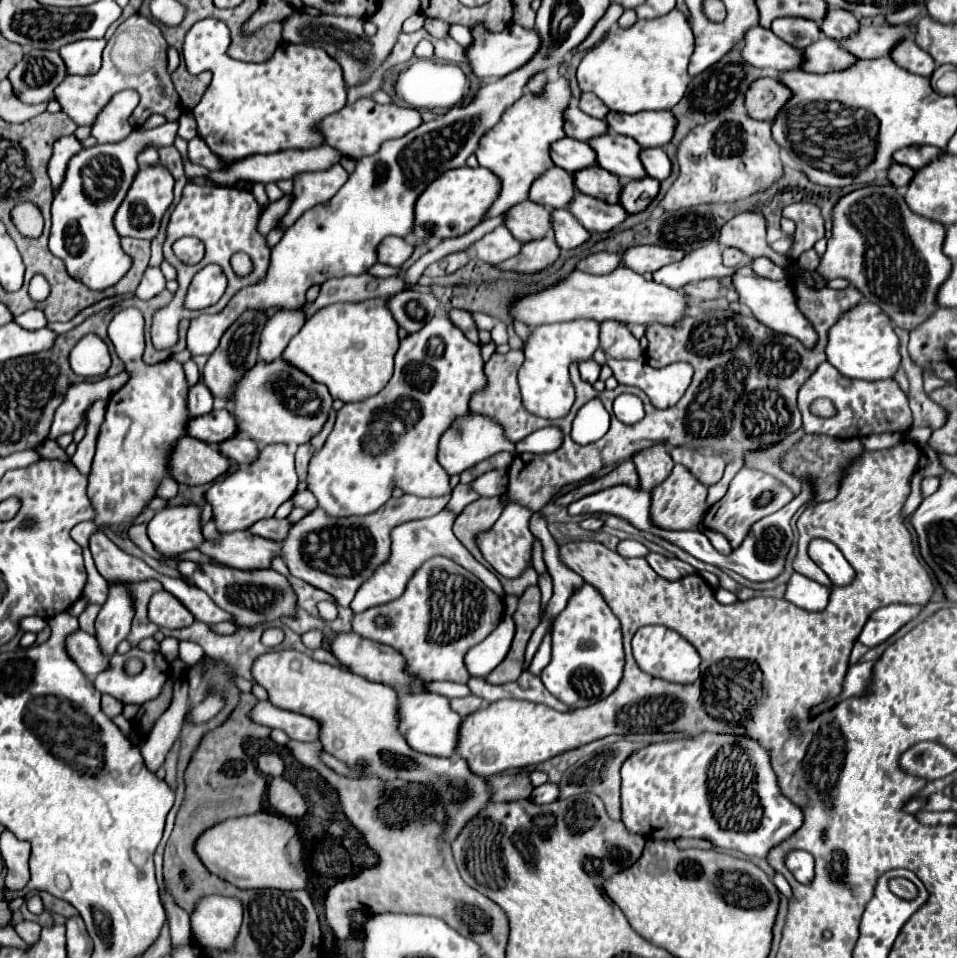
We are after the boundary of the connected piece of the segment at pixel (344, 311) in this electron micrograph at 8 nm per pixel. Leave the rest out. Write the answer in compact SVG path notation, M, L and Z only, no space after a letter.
M382 298L364 300L360 304L330 304L320 308L314 316L308 318L304 328L290 340L282 358L306 372L320 384L326 384L334 398L342 402L356 402L380 392L392 378L394 354L398 350L398 324L392 320L390 310Z

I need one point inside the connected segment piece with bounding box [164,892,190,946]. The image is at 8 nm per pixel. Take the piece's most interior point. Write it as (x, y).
(179, 921)

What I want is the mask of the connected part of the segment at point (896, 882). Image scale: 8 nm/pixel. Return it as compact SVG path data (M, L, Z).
M905 878L891 879L889 881L889 888L892 893L906 900L914 899L918 893L916 886Z

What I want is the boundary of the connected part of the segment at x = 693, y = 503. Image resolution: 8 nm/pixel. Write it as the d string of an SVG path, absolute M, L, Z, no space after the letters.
M676 464L672 474L652 490L650 514L652 518L662 520L662 528L666 530L702 530L702 518L706 510L706 486L680 464Z

